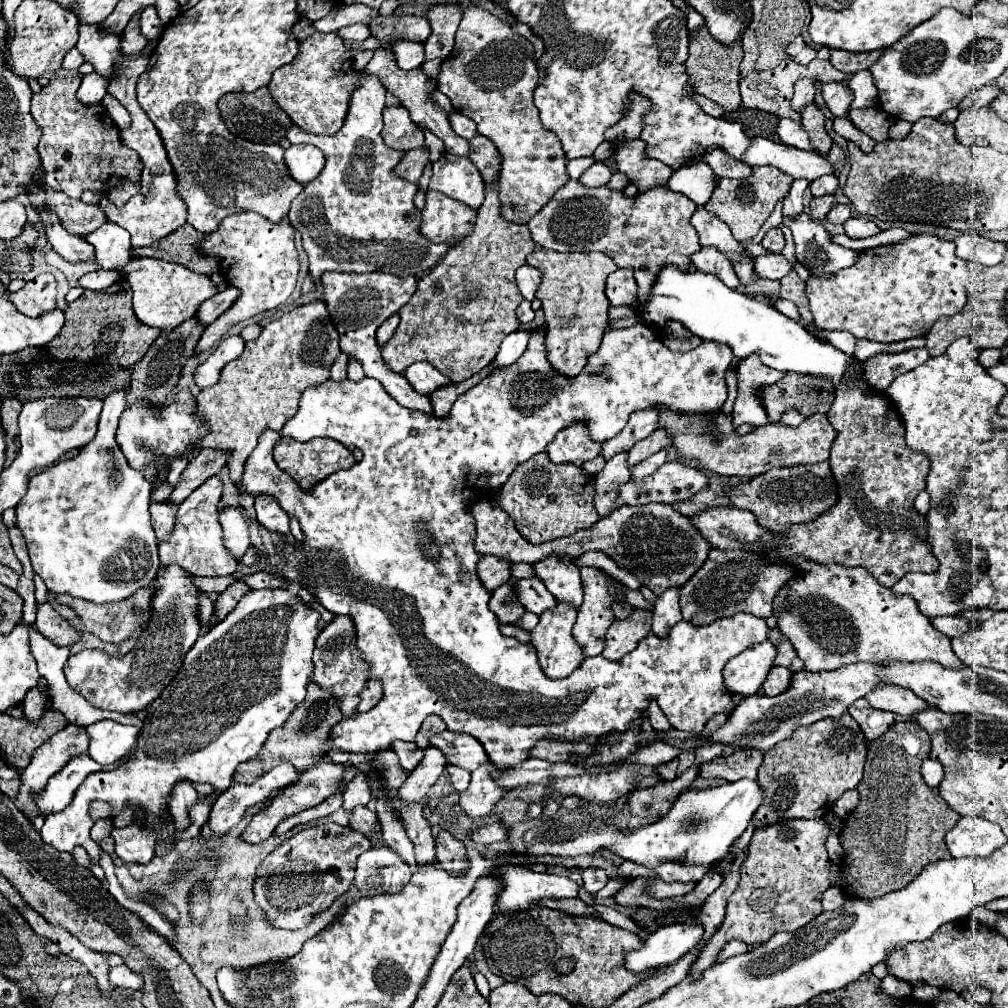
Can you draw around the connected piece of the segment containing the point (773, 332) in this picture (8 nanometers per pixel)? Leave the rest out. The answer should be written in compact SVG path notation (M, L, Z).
M664 265L656 275L646 303L636 303L632 309L646 327L664 329L668 321L678 321L702 341L726 343L738 359L756 353L762 363L772 369L818 375L832 381L834 387L844 381L846 367L854 361L854 357L810 335L806 327L784 317L772 305L748 297L746 293L732 291L718 277L698 269L682 271L674 265Z

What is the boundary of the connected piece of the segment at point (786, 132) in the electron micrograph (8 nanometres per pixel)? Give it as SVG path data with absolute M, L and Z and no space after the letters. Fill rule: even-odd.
M782 119L778 125L778 137L784 145L796 147L796 149L810 149L810 139L804 131L804 127L792 119Z

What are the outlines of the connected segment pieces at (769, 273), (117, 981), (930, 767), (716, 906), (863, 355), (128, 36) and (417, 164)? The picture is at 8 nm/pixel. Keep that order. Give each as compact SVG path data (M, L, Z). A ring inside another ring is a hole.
M768 253L768 255L756 257L754 263L752 263L752 269L754 269L756 277L780 279L780 277L790 273L792 265L790 265L790 261L782 253Z
M118 965L118 967L112 967L110 973L110 985L114 987L124 987L124 989L132 989L132 991L140 991L142 989L142 977L136 975L134 971L130 971L126 965Z
M926 759L922 763L922 777L926 784L931 787L940 785L942 777L944 777L944 771L942 771L942 765L932 761L932 759Z
M732 867L732 871L724 877L722 885L706 899L704 907L698 913L698 923L702 923L704 931L706 931L706 941L714 935L714 931L718 931L718 927L722 925L724 919L724 911L726 911L726 903L730 893L736 889L738 885L738 877L740 877L740 867Z
M916 337L906 339L896 343L874 343L874 341L866 341L866 339L858 339L856 343L856 353L854 357L858 361L866 361L868 357L876 355L876 353L900 353L909 349L922 348L926 344L924 337Z
M136 13L136 15L130 19L130 23L126 25L126 29L124 29L124 35L122 35L122 51L124 51L125 54L137 54L148 43L148 39L140 33L138 21L140 21L140 13Z
M416 147L416 149L410 149L404 159L396 165L396 173L402 177L402 179L408 179L412 183L416 183L428 163L428 147Z

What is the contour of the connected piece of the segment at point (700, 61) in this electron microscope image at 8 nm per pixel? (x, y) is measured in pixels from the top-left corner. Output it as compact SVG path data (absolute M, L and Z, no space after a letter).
M702 25L698 31L690 33L690 57L686 61L686 71L690 75L690 83L698 95L704 95L712 101L716 101L720 107L726 111L736 111L740 107L740 91L738 91L738 81L740 81L740 61L744 57L740 41L734 41L734 45L724 45L718 43Z

